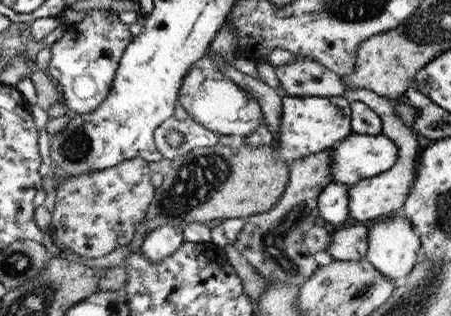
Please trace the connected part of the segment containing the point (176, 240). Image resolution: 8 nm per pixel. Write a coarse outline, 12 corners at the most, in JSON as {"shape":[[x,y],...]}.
{"shape":[[166,224],[147,233],[140,247],[152,262],[184,242],[182,228]]}

